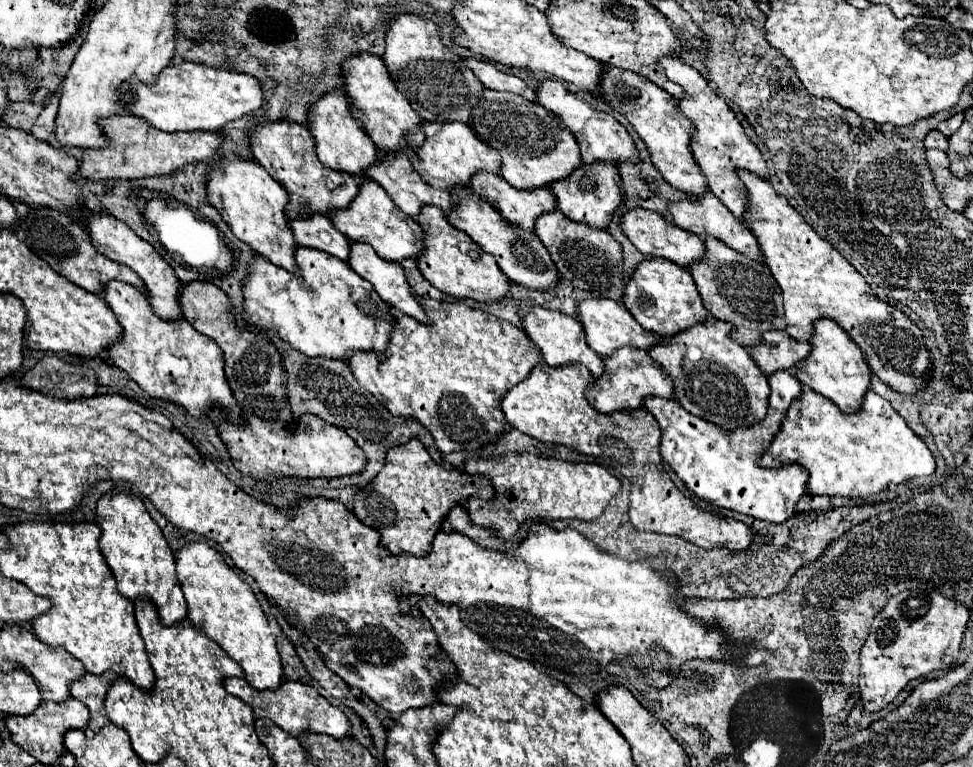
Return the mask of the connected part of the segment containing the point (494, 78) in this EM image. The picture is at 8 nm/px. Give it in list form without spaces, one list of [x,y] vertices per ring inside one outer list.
[[[465,59],[465,65],[477,75],[477,79],[487,87],[487,89],[493,89],[493,91],[511,91],[515,95],[521,95],[529,101],[537,101],[537,93],[519,77],[515,75],[509,75],[507,71],[503,69],[497,69],[495,65],[487,63],[487,61],[479,61],[479,59]]]

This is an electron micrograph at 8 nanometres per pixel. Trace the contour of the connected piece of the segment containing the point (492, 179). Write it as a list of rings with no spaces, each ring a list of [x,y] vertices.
[[[481,173],[471,183],[471,191],[485,199],[505,221],[525,231],[535,231],[535,221],[555,209],[555,195],[551,189],[541,191],[517,191],[501,175]]]

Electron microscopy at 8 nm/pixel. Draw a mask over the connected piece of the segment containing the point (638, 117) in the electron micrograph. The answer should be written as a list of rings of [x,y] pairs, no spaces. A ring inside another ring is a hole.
[[[607,67],[603,73],[603,83],[601,83],[601,97],[619,113],[625,115],[625,119],[635,127],[637,135],[645,141],[653,165],[661,171],[665,181],[673,185],[675,189],[699,199],[709,191],[707,179],[697,167],[691,151],[691,137],[693,137],[693,121],[685,117],[677,105],[677,101],[651,83],[649,79],[641,75],[633,75],[631,71],[621,71],[619,67]]]

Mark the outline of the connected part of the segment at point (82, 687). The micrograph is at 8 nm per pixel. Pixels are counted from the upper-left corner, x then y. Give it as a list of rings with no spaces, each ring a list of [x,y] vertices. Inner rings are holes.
[[[107,671],[99,677],[85,673],[81,679],[77,679],[77,683],[73,683],[71,695],[87,705],[87,709],[91,711],[91,719],[107,719],[105,695],[109,687],[115,683],[115,679],[119,677],[113,675],[113,671]]]

